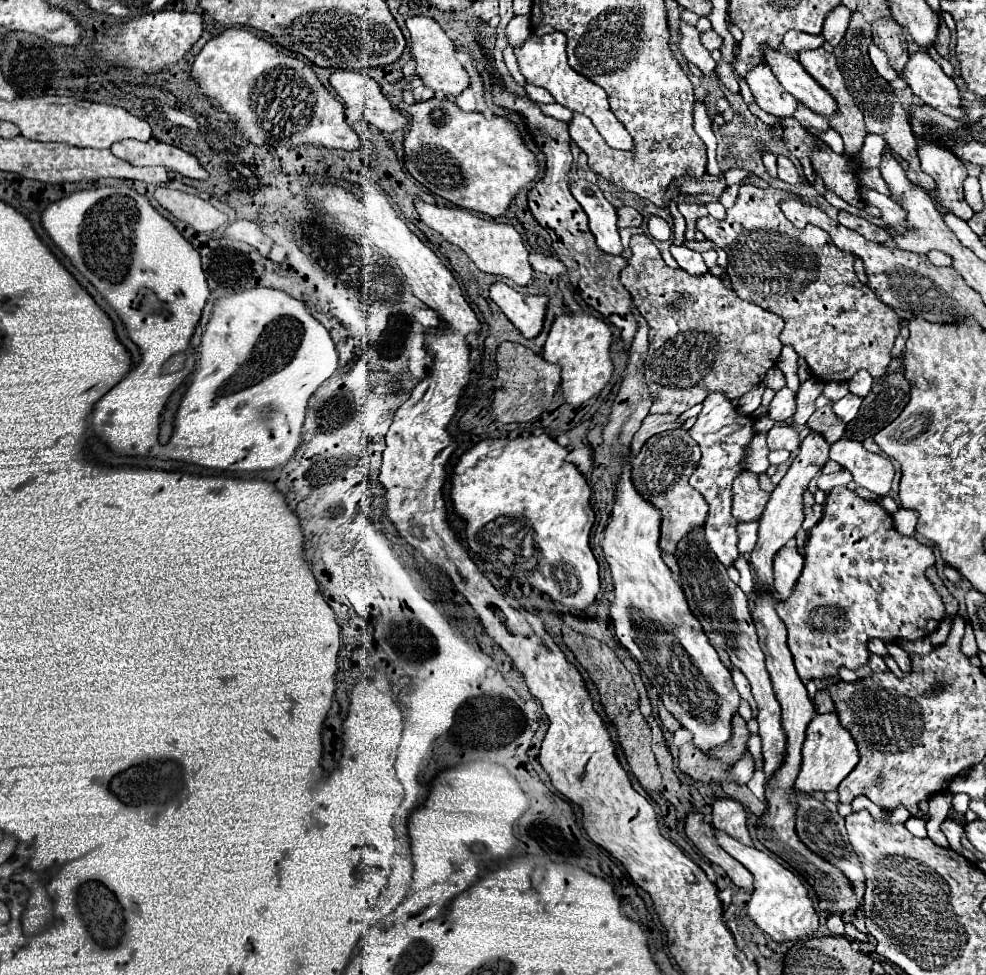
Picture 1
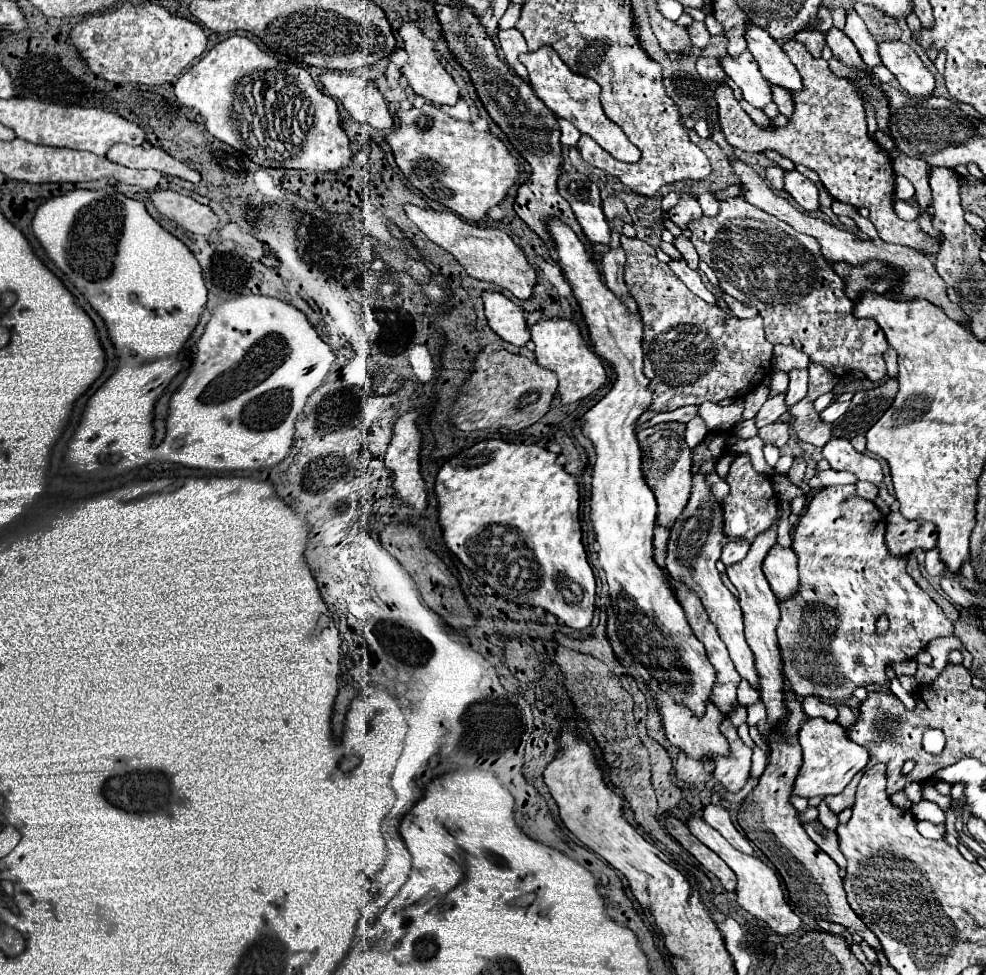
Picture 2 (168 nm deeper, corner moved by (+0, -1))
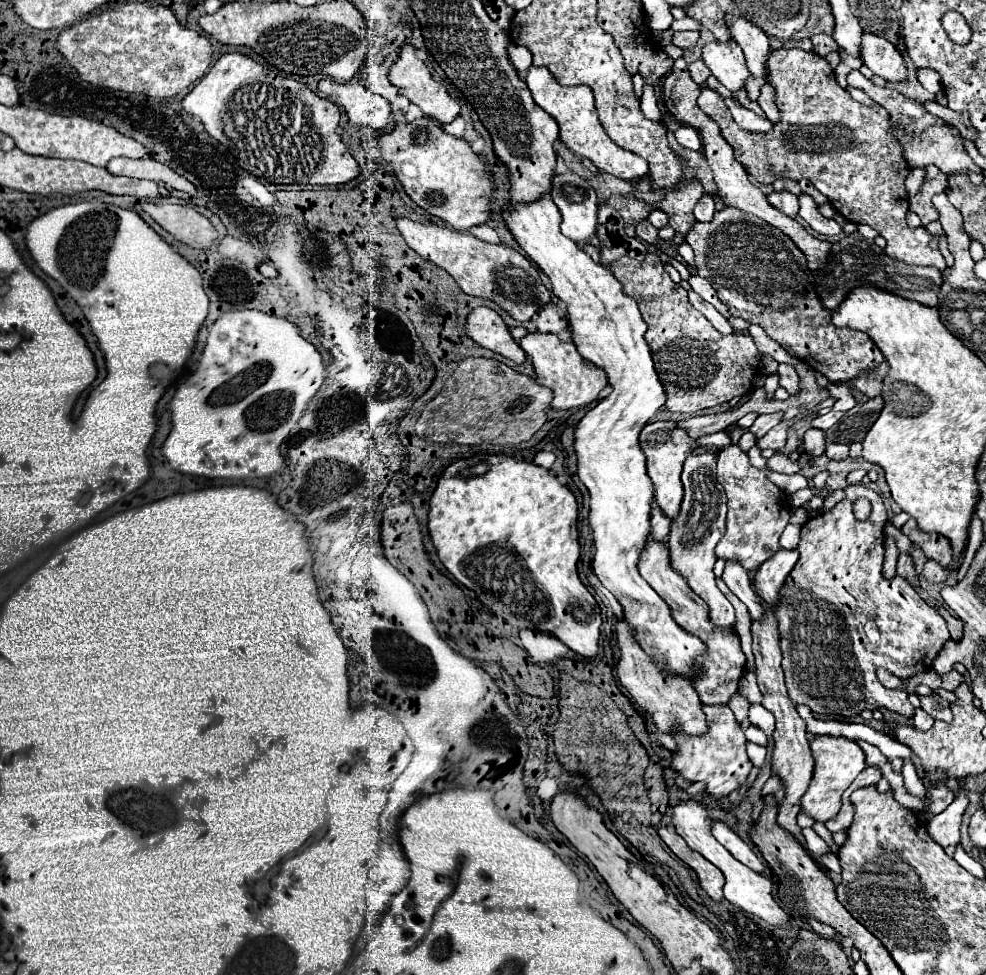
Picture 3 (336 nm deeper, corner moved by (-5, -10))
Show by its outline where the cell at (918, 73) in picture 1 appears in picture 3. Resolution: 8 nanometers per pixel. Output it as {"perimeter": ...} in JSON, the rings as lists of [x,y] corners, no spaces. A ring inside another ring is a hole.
{"perimeter":[[[863,31],[859,57],[863,65],[867,65],[875,75],[883,77],[889,83],[907,81],[907,67],[905,57],[883,37],[877,37],[869,31]]]}

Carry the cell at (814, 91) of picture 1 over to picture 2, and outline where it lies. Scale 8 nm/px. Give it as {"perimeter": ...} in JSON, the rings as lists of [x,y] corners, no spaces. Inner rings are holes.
{"perimeter":[[[748,26],[744,34],[748,42],[748,50],[760,66],[760,72],[776,86],[782,86],[790,92],[798,92],[802,88],[802,78],[796,66],[790,62],[788,54],[780,50],[782,46],[770,38],[770,34],[762,28]]]}

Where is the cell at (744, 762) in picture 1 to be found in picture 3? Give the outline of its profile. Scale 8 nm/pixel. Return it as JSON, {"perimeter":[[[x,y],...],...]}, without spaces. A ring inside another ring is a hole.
{"perimeter":[[[703,705],[703,713],[707,719],[707,731],[703,735],[691,737],[691,735],[685,735],[679,729],[679,725],[673,727],[673,737],[677,741],[677,747],[671,753],[671,767],[691,783],[695,783],[695,781],[705,783],[707,793],[725,797],[745,783],[745,779],[753,767],[745,753],[747,739],[741,731],[733,711],[727,705]]]}

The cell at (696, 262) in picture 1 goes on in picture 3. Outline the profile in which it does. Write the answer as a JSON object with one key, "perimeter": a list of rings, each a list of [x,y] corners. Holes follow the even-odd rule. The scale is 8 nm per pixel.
{"perimeter":[[[689,291],[689,301],[697,307],[697,311],[701,311],[701,313],[711,321],[711,325],[713,325],[719,333],[723,333],[723,335],[731,335],[731,333],[733,333],[733,327],[729,325],[729,321],[727,321],[711,303],[703,301],[695,291]]]}

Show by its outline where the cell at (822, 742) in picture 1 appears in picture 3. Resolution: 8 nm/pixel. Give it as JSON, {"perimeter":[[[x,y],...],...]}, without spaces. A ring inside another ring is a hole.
{"perimeter":[[[815,737],[811,743],[811,755],[815,759],[813,777],[809,783],[807,793],[803,795],[803,811],[811,815],[815,821],[827,821],[837,815],[841,809],[841,795],[851,785],[851,781],[865,769],[865,755],[855,741],[843,737]]]}

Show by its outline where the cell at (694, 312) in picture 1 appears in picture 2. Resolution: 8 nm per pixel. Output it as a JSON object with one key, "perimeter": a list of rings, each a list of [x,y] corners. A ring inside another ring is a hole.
{"perimeter":[[[622,236],[620,244],[626,252],[624,282],[640,306],[640,316],[644,324],[644,338],[642,338],[644,372],[646,376],[652,376],[650,390],[654,396],[650,410],[668,412],[682,408],[686,404],[702,404],[706,400],[718,404],[726,398],[740,398],[756,390],[764,382],[764,378],[772,372],[772,350],[774,350],[774,346],[766,340],[762,318],[754,316],[742,320],[736,318],[732,312],[722,310],[718,304],[710,306],[708,302],[702,302],[702,298],[698,298],[686,286],[682,286],[682,282],[676,278],[676,274],[670,270],[668,264],[658,262],[656,250],[644,240]]]}

